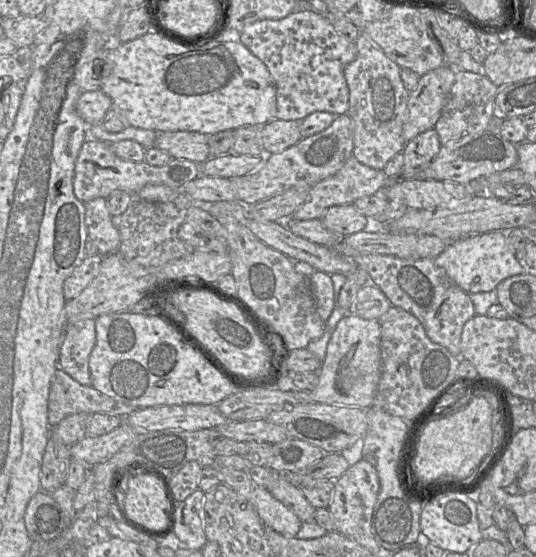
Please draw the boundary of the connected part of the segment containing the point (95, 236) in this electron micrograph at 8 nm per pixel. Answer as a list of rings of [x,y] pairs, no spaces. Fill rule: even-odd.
[[[106,198],[85,202],[85,224],[88,238],[97,246],[99,255],[106,256],[118,251],[120,234],[112,223]]]

